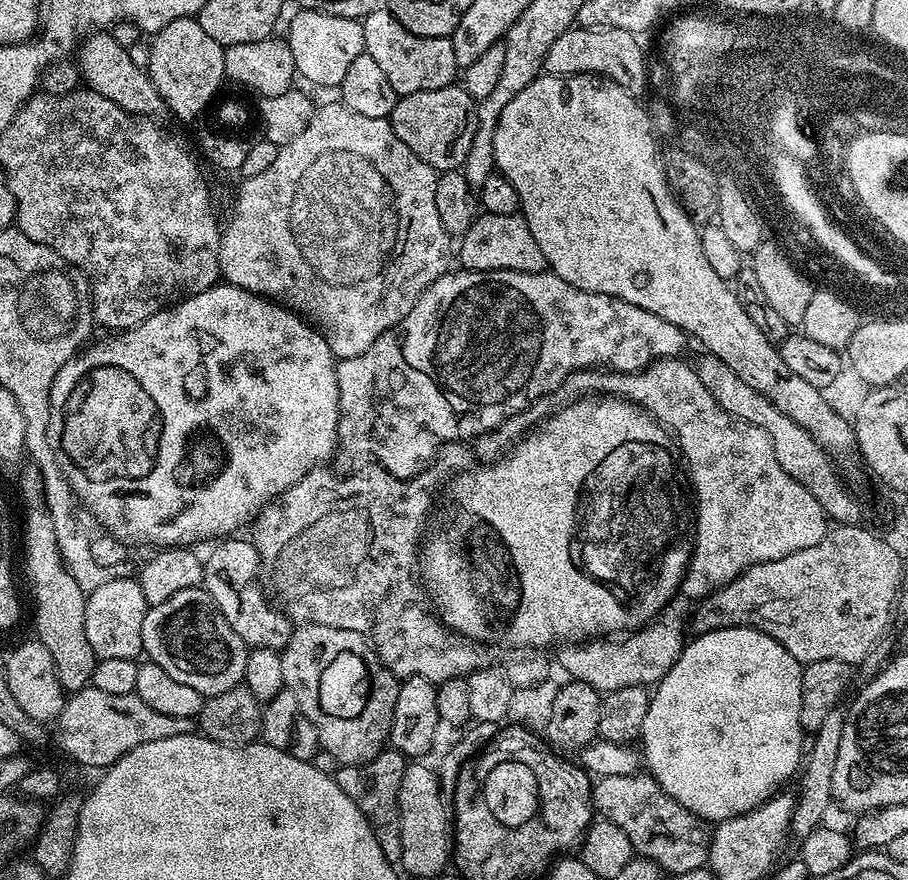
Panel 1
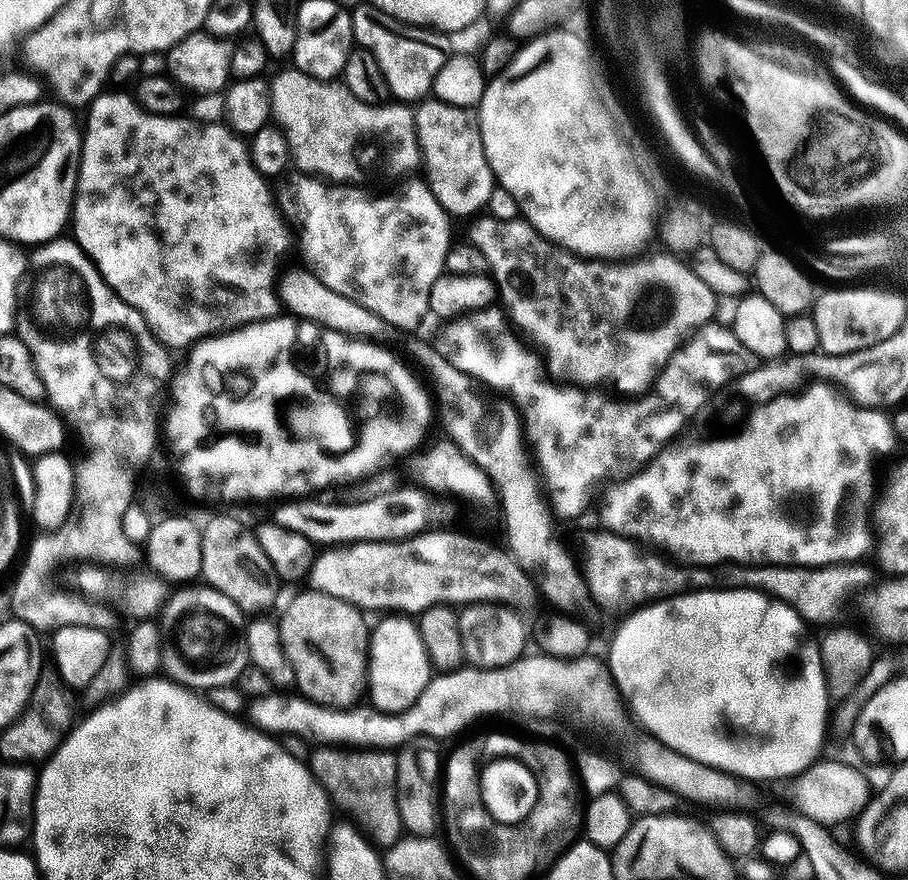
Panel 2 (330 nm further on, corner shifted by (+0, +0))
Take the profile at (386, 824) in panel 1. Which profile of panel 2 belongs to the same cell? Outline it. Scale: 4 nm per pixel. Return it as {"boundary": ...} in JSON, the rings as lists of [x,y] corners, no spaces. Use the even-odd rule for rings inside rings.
{"boundary":[[[316,746],[306,761],[316,781],[324,787],[329,801],[345,812],[377,849],[387,850],[397,844],[404,832],[396,801],[396,752],[383,748],[342,748]]]}

